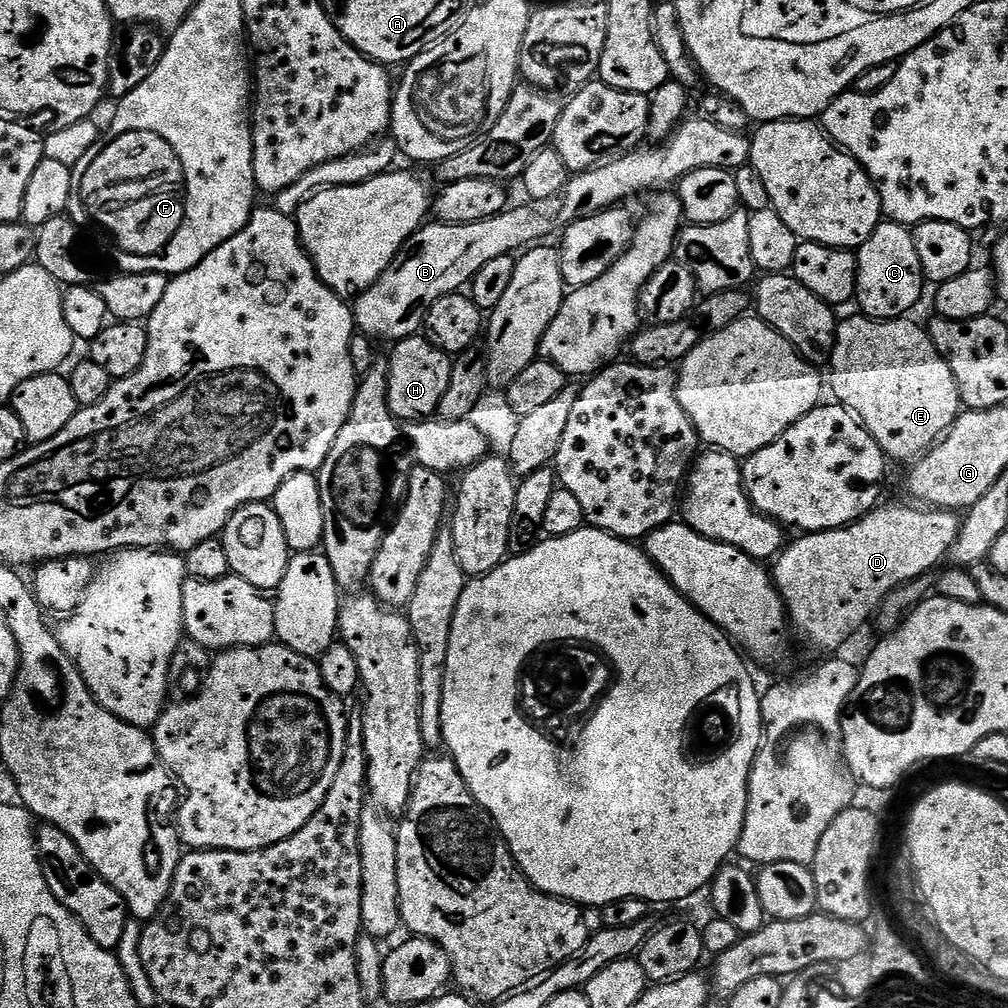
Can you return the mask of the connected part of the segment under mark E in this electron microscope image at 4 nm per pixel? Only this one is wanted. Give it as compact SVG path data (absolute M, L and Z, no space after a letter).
M863 314L855 315L849 320L841 319L836 326L836 341L830 361L830 392L876 439L889 461L915 462L943 437L962 411L954 374L938 354L927 331L921 325L919 328L912 318L871 320Z

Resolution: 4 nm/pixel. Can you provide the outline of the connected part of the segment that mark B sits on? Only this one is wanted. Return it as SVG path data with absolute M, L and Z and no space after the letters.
M509 207L492 216L469 224L428 222L412 235L386 270L354 300L354 324L373 341L399 342L417 335L424 328L430 306L438 298L461 291L493 258L515 253L515 248L535 245L552 232L552 224L532 208Z

